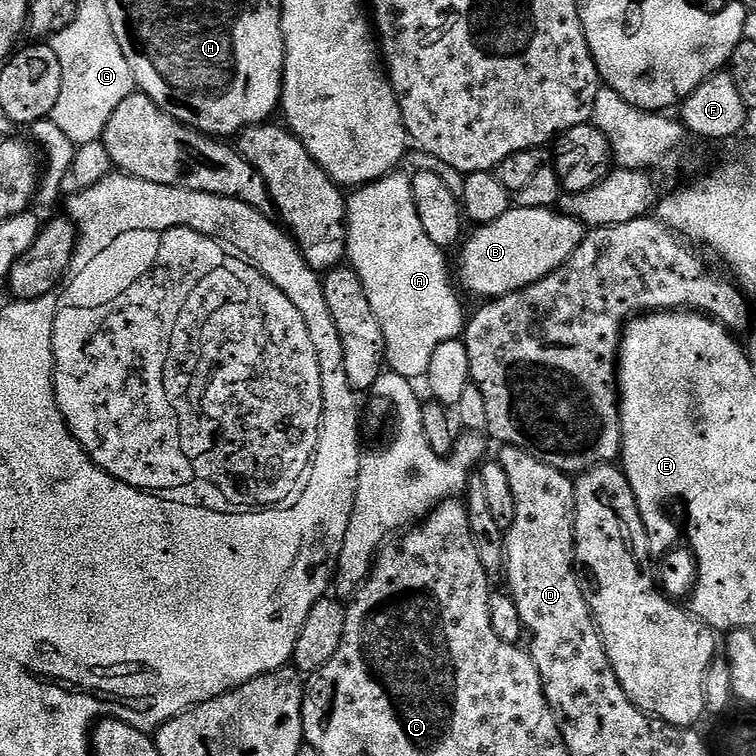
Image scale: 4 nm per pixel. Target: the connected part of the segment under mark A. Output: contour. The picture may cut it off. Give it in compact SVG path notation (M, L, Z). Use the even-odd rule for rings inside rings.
M397 170L388 176L383 176L381 180L376 180L373 184L365 184L363 188L357 188L347 197L348 206L348 255L347 263L356 271L358 278L362 278L362 286L366 290L366 298L370 298L370 306L374 309L374 318L378 318L378 323L382 325L382 334L384 335L384 354L386 364L391 371L395 372L401 381L416 380L427 377L430 370L430 357L434 350L442 346L442 342L461 339L464 335L464 326L466 323L466 311L460 305L461 293L454 283L454 276L448 273L448 260L445 249L434 246L430 242L426 230L422 230L422 221L418 218L418 206L414 206L414 194L412 193L412 176L404 173L404 170Z

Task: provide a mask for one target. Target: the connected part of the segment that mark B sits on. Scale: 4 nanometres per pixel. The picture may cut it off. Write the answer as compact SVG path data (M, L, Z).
M513 207L510 214L498 218L498 222L479 225L475 229L476 233L472 237L469 235L459 249L459 287L472 296L495 298L522 290L561 268L574 254L574 250L578 250L585 238L586 228L579 220L562 214L552 216L552 213L551 207Z

